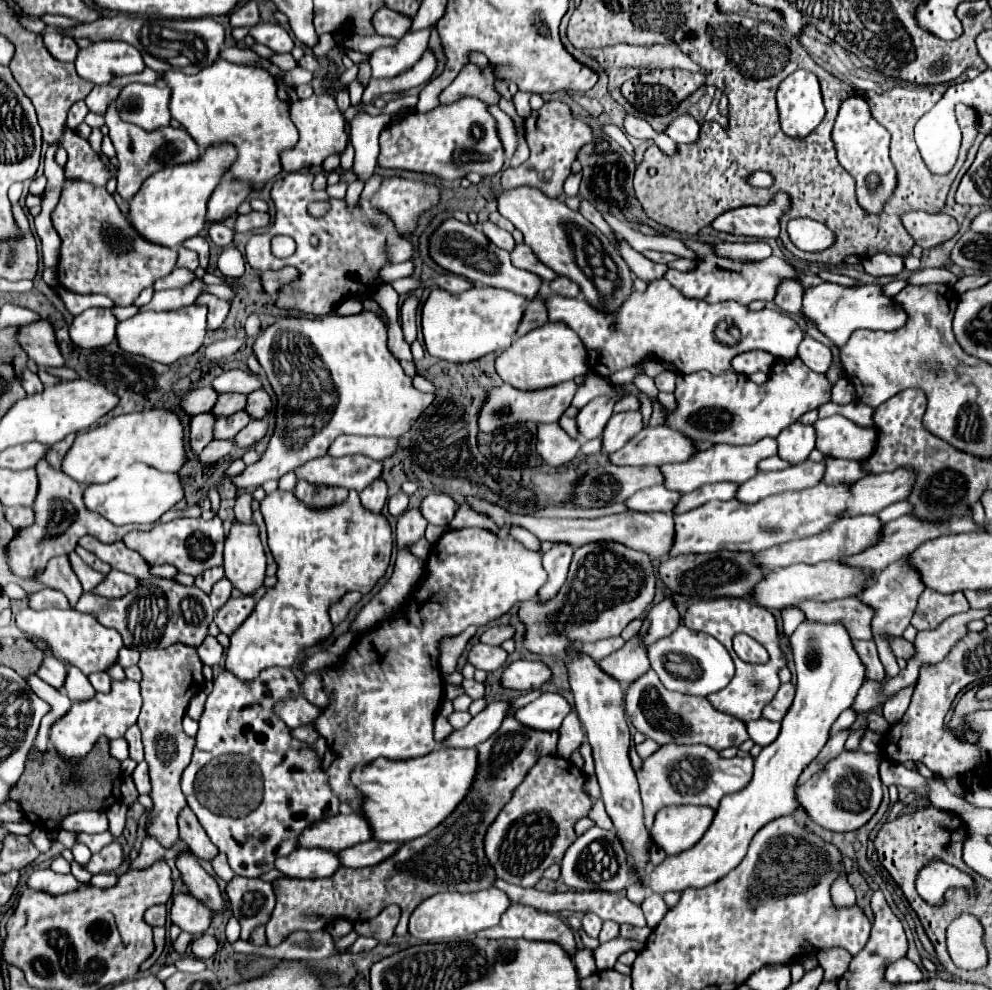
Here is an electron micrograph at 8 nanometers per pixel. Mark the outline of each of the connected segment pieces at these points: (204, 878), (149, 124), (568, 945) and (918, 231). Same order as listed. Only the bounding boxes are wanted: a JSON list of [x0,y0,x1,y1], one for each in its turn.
[[175,848,225,912],[117,84,171,132],[481,904,575,954],[901,212,959,248]]

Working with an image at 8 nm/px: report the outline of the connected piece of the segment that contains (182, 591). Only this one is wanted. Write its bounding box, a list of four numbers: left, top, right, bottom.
[75,536,213,650]

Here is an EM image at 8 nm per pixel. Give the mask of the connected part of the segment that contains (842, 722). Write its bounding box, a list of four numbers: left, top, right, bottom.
[831,708,857,734]

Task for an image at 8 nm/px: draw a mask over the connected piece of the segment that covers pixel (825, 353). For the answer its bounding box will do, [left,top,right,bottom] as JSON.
[799,336,831,374]

